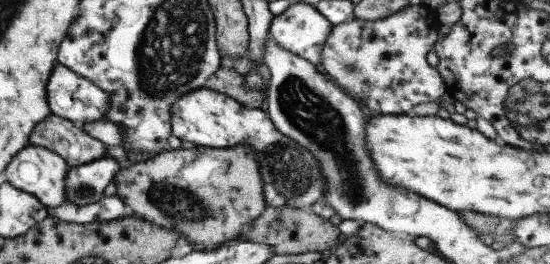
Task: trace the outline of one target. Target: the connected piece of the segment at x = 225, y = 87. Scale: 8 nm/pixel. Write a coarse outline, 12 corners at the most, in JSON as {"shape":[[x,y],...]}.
{"shape":[[221,66],[204,87],[246,107],[264,108],[265,91],[247,89],[241,69]]}

